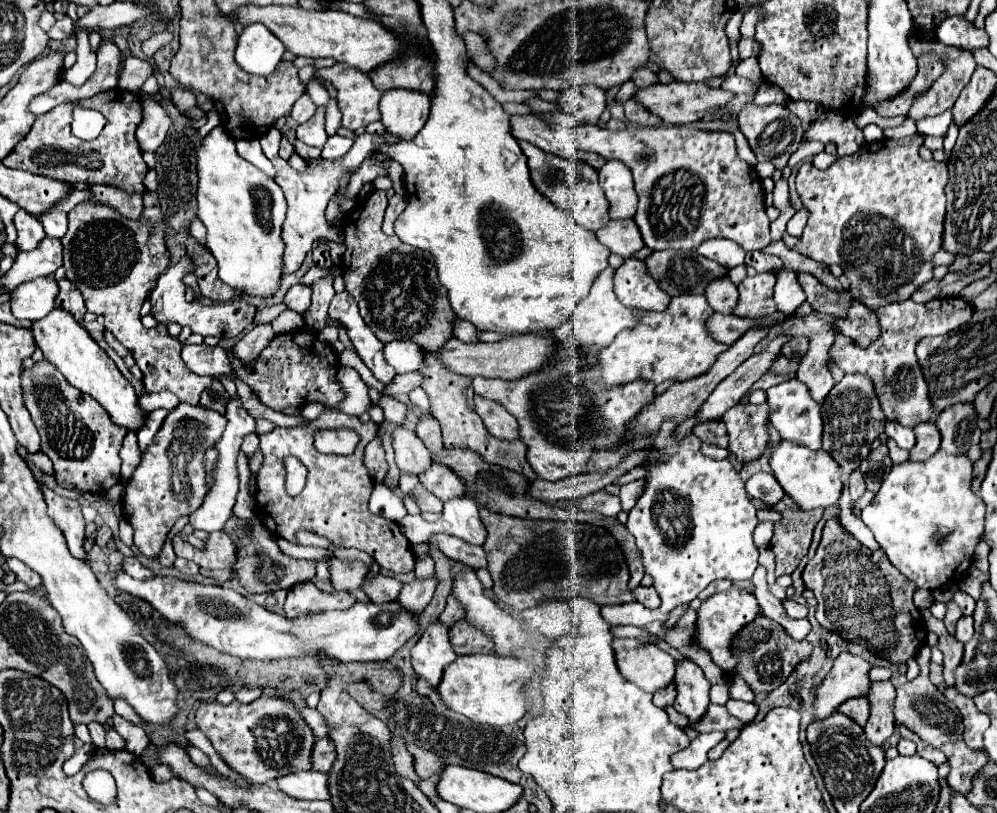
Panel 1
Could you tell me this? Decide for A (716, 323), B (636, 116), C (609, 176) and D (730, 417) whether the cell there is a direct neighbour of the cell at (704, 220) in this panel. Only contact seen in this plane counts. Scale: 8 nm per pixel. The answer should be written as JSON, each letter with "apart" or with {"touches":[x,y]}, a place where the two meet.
{"A":"apart","B":{"touches":[642,126]},"C":{"touches":[632,179]},"D":"apart"}

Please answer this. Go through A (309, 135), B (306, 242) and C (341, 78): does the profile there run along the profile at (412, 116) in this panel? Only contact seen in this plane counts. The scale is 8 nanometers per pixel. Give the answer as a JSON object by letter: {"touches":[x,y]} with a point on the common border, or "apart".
{"A":"apart","B":{"touches":[392,135]},"C":{"touches":[379,107]}}

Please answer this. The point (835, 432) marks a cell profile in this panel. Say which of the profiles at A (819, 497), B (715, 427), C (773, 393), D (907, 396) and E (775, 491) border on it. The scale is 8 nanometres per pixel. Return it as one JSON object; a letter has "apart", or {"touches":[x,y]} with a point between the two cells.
{"A":{"touches":[834,460]},"B":"apart","C":{"touches":[823,425]},"D":{"touches":[875,390]},"E":"apart"}

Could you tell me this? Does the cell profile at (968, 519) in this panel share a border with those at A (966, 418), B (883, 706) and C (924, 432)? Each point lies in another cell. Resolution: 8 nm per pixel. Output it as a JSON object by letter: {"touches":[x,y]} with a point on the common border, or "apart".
{"A":{"touches":[951,453]},"B":"apart","C":{"touches":[925,459]}}

